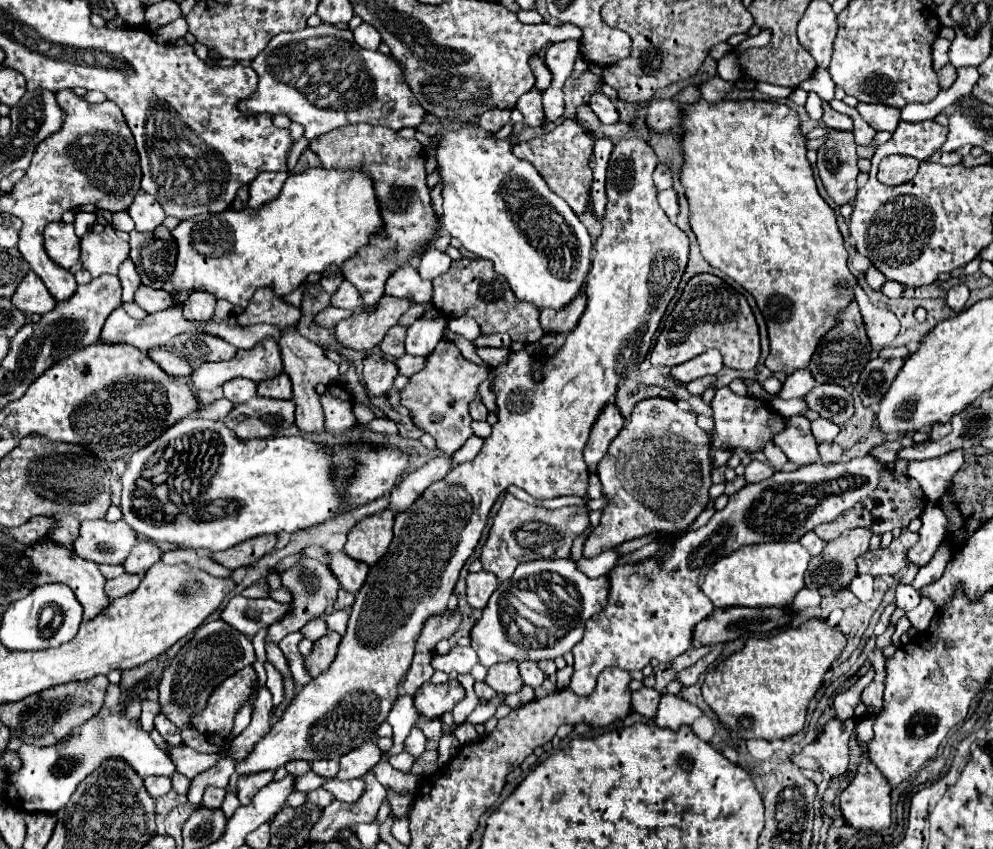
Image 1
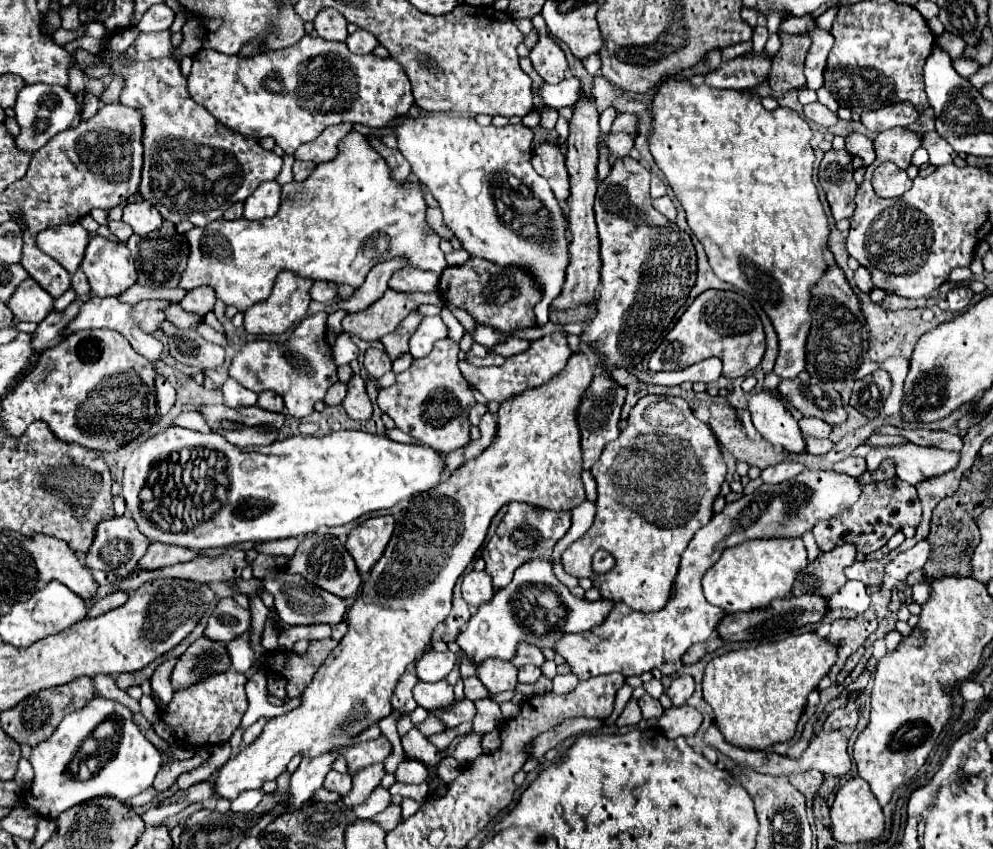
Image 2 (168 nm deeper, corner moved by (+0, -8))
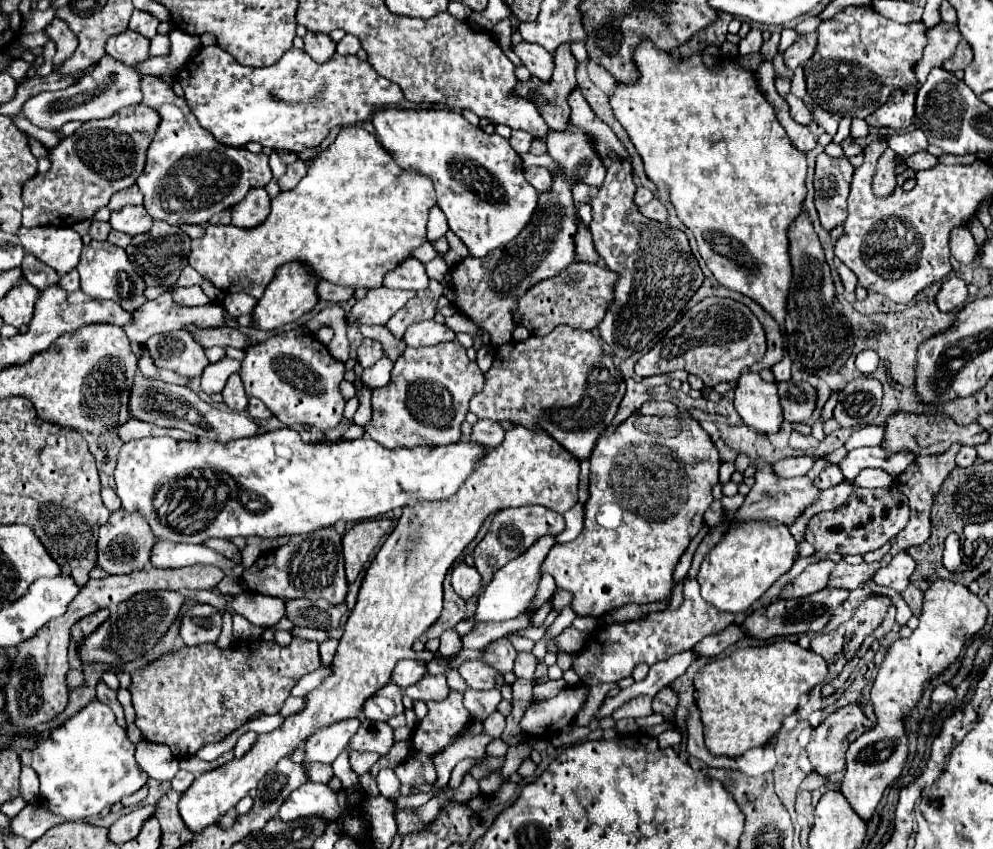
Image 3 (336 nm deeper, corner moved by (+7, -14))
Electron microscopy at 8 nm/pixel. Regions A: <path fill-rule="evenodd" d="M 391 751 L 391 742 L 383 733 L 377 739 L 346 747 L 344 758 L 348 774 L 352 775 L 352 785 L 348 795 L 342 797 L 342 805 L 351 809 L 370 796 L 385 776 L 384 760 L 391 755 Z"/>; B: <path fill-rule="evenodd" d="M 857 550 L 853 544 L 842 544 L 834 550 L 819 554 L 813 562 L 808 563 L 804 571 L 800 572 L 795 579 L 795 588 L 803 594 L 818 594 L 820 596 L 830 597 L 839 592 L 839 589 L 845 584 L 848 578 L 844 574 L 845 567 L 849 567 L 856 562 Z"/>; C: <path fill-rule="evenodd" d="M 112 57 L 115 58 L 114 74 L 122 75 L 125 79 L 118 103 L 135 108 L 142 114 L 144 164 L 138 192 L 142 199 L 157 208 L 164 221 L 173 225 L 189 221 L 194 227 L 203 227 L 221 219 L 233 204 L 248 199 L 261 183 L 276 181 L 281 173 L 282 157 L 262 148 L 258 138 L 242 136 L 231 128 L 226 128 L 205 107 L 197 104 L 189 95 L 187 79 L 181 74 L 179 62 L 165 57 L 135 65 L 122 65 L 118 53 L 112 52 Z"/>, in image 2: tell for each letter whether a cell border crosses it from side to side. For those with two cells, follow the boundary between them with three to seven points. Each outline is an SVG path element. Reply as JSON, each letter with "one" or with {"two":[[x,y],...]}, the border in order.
{"A":{"two":[[383,763],[370,763],[367,766],[361,767],[352,775]]},"B":"one","C":"one"}

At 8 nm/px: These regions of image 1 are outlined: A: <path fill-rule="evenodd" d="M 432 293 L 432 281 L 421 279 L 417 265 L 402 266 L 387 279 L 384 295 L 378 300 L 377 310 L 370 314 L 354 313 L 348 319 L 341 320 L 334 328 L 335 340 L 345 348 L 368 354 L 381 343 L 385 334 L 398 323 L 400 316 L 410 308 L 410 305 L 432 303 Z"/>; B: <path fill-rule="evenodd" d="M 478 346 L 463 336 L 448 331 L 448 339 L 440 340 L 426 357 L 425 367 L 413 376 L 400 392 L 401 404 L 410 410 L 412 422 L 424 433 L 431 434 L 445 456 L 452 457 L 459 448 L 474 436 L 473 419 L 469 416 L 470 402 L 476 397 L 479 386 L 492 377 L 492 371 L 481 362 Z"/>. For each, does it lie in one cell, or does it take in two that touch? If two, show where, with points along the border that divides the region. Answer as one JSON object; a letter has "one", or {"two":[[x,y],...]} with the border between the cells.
{"A":{"two":[[384,295],[404,297],[411,304]]},"B":{"two":[[448,339],[458,347],[458,350],[466,359],[473,362]]}}

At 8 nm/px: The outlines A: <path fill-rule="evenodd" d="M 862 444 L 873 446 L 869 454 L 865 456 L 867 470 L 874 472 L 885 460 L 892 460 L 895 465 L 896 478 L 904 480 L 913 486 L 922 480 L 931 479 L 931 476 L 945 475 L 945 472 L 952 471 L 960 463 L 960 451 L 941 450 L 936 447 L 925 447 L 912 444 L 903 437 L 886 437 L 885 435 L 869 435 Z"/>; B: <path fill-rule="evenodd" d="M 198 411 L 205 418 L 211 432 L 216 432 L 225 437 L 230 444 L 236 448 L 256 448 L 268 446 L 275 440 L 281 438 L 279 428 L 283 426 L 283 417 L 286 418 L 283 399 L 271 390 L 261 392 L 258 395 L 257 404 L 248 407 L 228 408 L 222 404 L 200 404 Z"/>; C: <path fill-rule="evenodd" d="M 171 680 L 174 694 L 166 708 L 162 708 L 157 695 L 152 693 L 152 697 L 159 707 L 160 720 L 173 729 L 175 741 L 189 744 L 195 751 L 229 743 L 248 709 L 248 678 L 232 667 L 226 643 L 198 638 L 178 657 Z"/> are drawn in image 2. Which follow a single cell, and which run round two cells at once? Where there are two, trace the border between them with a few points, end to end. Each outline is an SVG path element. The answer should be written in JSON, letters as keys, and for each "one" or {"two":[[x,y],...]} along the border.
{"A":{"two":[[906,442],[876,445],[873,447]]},"B":{"two":[[255,405],[270,411],[284,413]]},"C":{"two":[[231,667],[225,671],[206,675],[190,686],[174,690]]}}

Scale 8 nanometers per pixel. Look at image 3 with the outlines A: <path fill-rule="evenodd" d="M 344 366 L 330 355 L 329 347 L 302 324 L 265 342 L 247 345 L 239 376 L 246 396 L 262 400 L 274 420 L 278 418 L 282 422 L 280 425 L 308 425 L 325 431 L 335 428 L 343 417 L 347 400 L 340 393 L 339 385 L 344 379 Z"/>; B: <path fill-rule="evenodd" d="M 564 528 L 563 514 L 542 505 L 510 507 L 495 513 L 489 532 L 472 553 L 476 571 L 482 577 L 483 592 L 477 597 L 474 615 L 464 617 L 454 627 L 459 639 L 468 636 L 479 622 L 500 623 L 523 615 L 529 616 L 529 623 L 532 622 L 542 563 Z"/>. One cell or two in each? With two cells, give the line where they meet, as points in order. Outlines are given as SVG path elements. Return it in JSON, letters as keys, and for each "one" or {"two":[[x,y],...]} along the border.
{"A":"one","B":{"two":[[554,537],[540,537],[524,553],[508,561],[493,576],[492,580],[483,586]]}}

